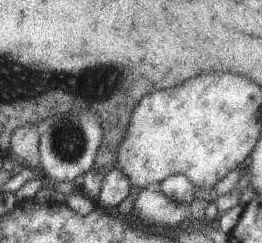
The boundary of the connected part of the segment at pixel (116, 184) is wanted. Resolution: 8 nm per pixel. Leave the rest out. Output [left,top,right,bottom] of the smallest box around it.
[96,167,131,212]

